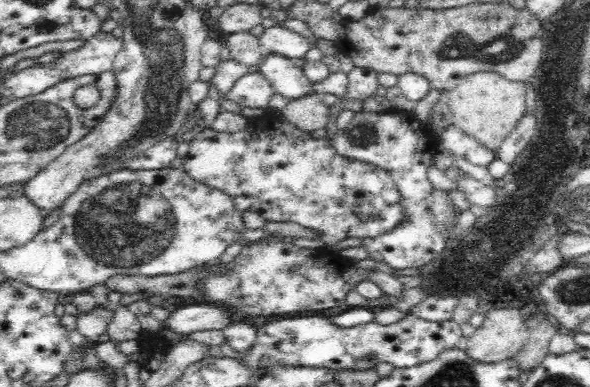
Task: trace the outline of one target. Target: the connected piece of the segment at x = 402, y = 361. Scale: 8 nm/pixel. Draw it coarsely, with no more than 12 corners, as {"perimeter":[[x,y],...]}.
{"perimeter":[[407,313],[339,328],[323,316],[258,329],[244,363],[409,368],[455,348],[453,320]]}

